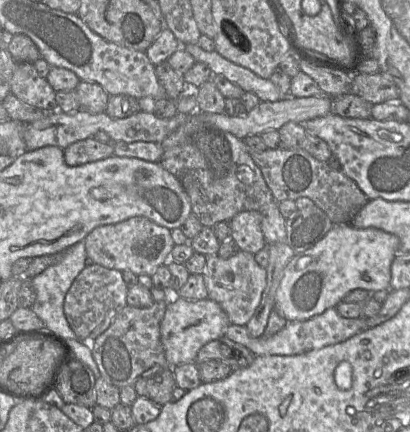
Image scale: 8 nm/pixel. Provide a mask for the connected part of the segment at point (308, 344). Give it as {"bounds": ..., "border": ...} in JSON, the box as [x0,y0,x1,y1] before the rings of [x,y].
{"bounds":[225,308,370,357],"border":[[[330,308],[328,310],[326,310],[324,313],[316,316],[316,317],[313,317],[309,320],[306,320],[306,321],[301,321],[301,322],[288,322],[287,325],[282,329],[280,330],[278,333],[272,335],[272,336],[268,336],[268,337],[263,337],[263,336],[260,336],[260,337],[252,337],[249,335],[248,331],[247,331],[247,328],[245,325],[235,325],[235,324],[230,324],[228,326],[228,328],[226,329],[226,332],[225,332],[225,337],[229,338],[230,340],[236,342],[236,343],[239,343],[239,344],[242,344],[244,345],[245,347],[247,347],[256,357],[257,356],[270,356],[270,355],[297,355],[297,354],[302,354],[302,353],[306,353],[306,352],[310,352],[310,351],[313,351],[313,350],[318,350],[318,349],[321,349],[325,346],[329,346],[329,345],[333,345],[333,344],[337,344],[337,343],[340,343],[340,342],[343,342],[359,333],[361,333],[362,331],[364,331],[365,329],[370,329],[370,328],[365,328],[365,321],[364,319],[358,317],[358,318],[343,318],[342,316],[340,316],[338,314],[338,312],[336,311],[335,308]]]}

